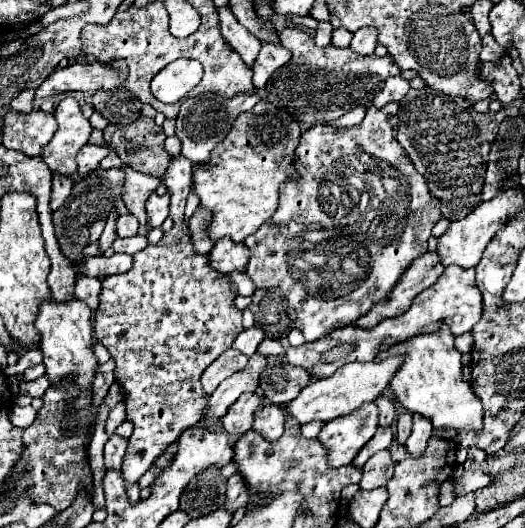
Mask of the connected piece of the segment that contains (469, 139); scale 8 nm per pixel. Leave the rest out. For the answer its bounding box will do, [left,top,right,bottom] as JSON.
[397,88,505,222]

